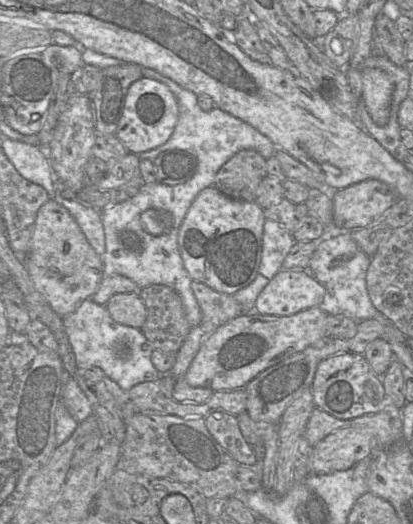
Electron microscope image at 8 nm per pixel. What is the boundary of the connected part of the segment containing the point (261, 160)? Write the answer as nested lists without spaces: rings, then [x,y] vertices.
[[[257,151],[237,152],[222,165],[213,186],[225,196],[242,201],[255,201],[257,189],[267,176],[266,159]]]

